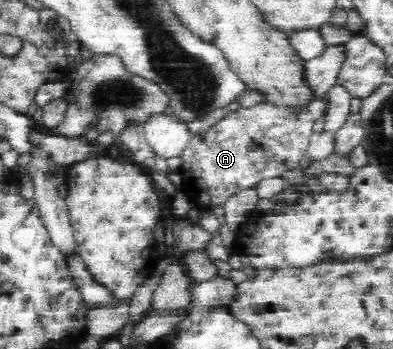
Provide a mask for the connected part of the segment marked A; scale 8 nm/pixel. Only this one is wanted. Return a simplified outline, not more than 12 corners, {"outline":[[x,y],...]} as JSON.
{"outline":[[328,99],[264,103],[192,135],[180,190],[200,211],[300,169]]}

